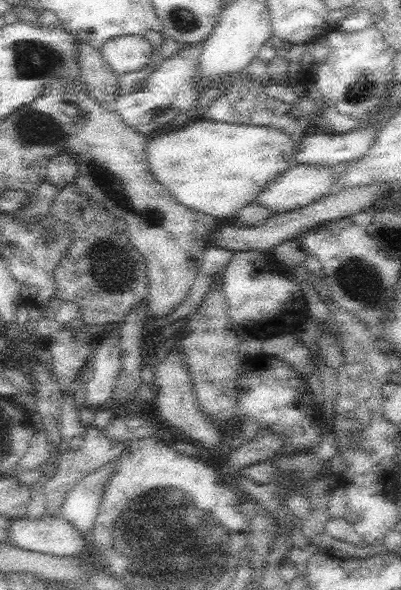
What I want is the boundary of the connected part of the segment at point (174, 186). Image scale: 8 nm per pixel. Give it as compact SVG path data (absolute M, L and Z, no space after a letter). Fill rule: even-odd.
M200 120L146 142L152 176L183 205L217 219L234 217L295 162L298 139L272 126Z

